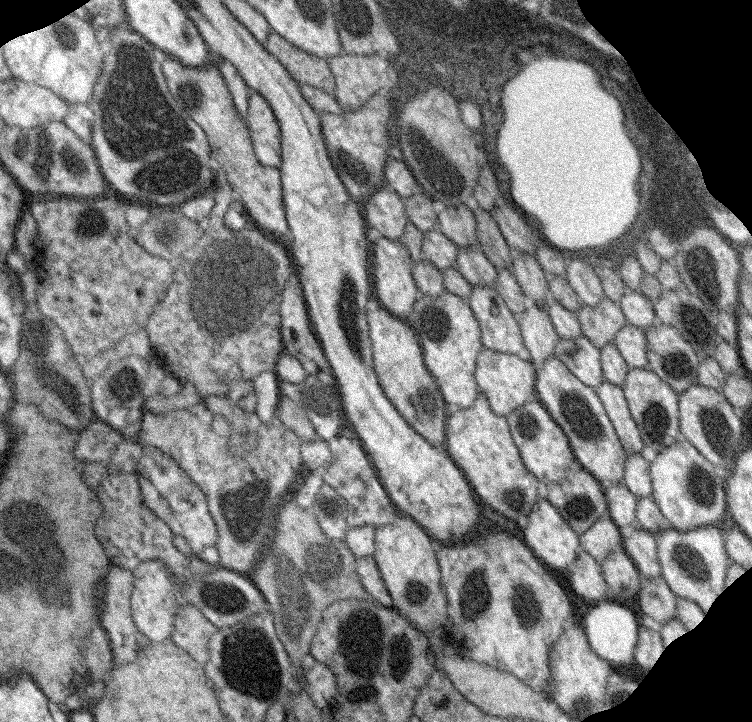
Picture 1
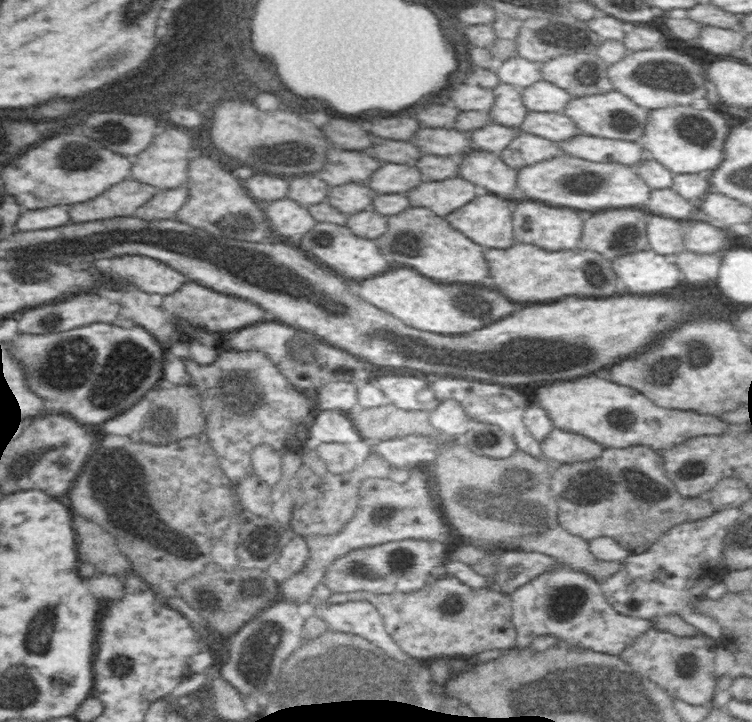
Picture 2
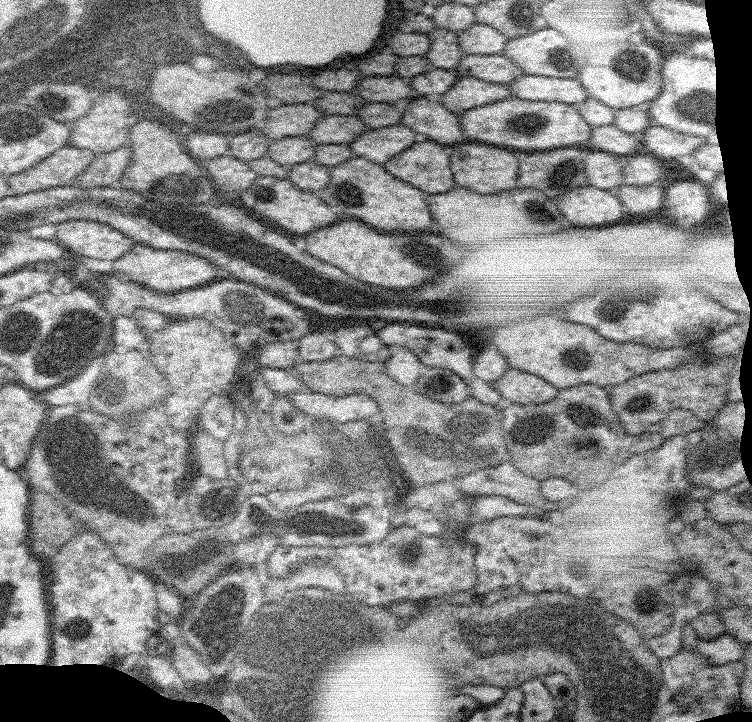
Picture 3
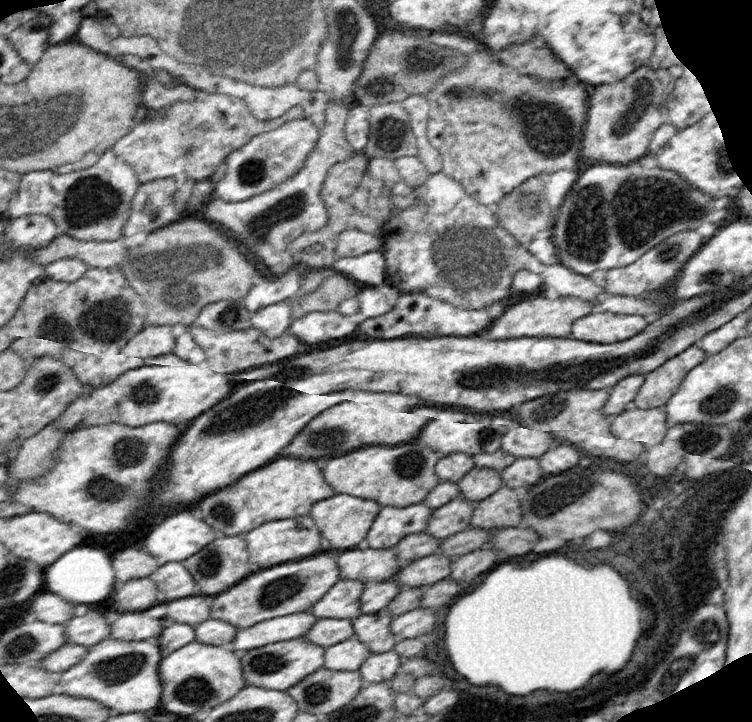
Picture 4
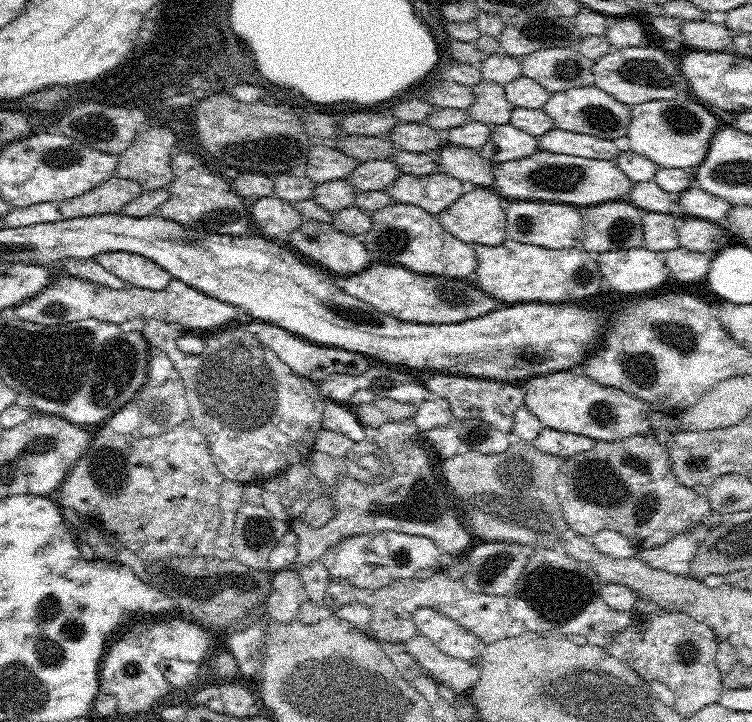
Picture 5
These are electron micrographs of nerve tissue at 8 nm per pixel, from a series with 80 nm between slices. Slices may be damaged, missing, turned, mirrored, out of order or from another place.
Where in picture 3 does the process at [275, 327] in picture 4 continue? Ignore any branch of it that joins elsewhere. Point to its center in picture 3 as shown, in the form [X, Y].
[405, 367]

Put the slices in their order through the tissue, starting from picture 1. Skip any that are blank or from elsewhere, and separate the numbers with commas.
1, 5, 4, 2, 3

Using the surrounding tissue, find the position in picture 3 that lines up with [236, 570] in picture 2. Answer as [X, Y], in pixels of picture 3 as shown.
[192, 529]

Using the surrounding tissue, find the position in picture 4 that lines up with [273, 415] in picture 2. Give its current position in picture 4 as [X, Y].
[427, 251]

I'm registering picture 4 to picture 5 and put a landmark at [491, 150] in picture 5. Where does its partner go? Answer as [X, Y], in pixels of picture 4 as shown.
[363, 587]

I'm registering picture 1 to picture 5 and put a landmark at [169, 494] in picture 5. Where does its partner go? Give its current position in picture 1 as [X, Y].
[102, 295]

